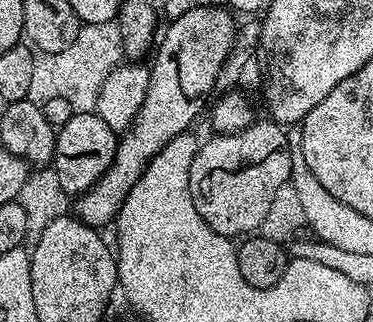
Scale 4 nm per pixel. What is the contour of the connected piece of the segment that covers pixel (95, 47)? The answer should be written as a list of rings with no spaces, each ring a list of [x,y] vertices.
[[[116,20],[107,23],[82,24],[79,35],[75,37],[75,42],[71,47],[64,48],[59,52],[36,52],[33,56],[30,90],[26,100],[41,106],[53,98],[61,98],[71,104],[74,113],[91,113],[97,108],[97,103],[110,71],[122,62],[124,53],[122,51],[122,33]]]

